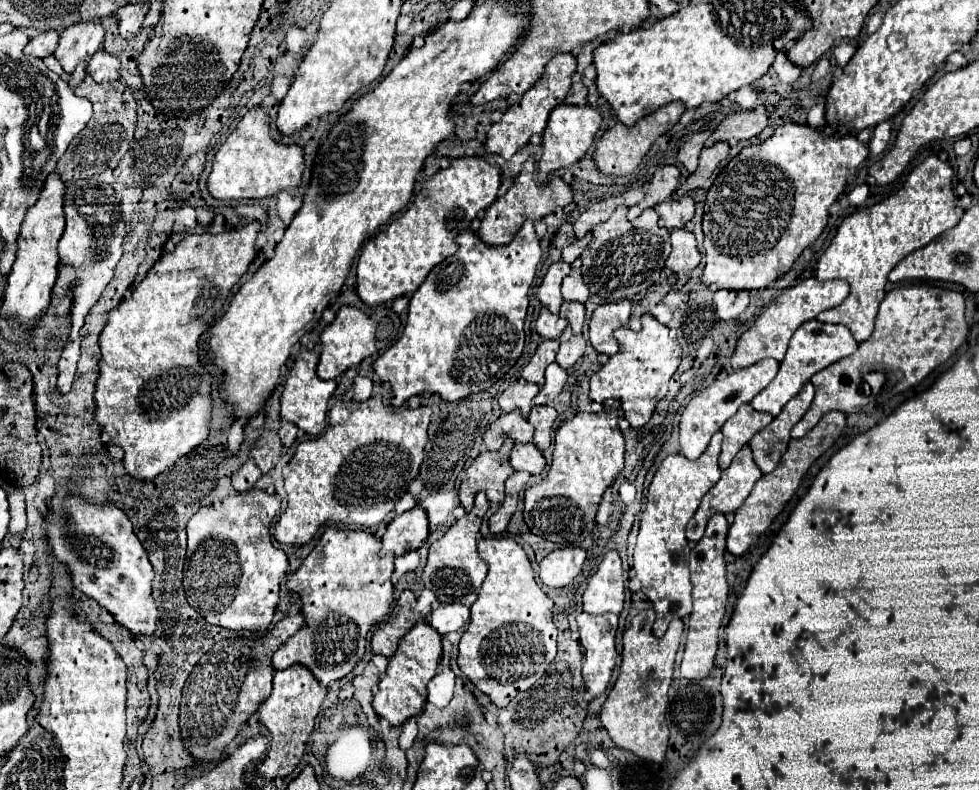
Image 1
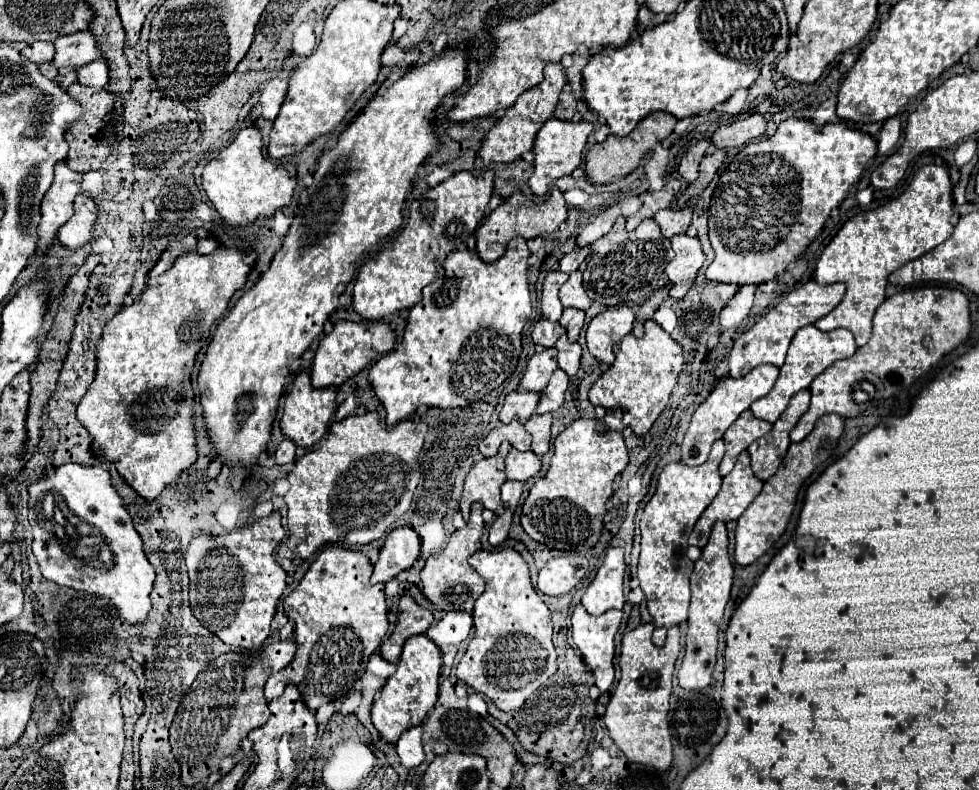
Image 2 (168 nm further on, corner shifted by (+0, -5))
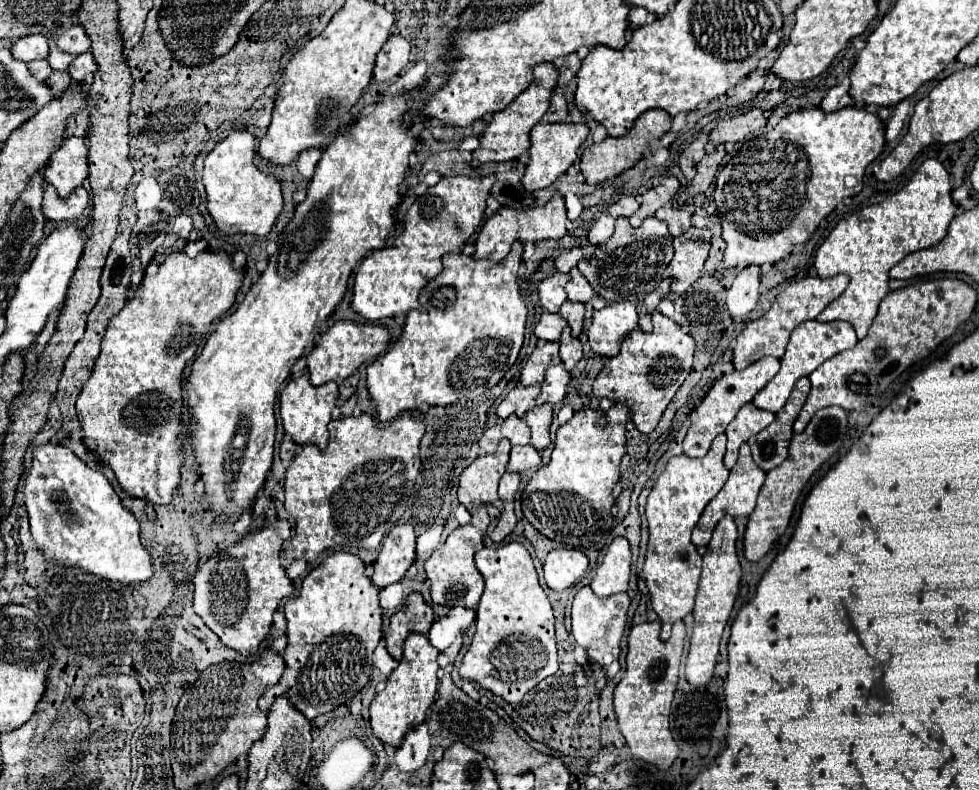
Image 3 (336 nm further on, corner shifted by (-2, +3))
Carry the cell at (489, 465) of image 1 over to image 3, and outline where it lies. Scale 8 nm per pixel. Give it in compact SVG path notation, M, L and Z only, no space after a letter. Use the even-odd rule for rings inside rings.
M502 440L494 454L478 456L460 476L458 500L468 510L478 504L494 504L502 510L502 500L498 498L498 480L506 472L510 454L510 440Z

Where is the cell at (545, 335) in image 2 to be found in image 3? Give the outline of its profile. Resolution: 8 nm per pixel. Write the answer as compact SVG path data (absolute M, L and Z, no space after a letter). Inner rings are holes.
M544 312L534 328L534 334L542 340L560 340L564 328L566 328L566 320L560 314Z

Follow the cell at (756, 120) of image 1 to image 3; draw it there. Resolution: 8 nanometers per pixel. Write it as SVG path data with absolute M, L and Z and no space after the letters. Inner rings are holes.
M752 108L746 114L740 116L732 116L728 120L722 120L716 124L716 128L710 132L710 142L712 144L726 144L726 142L740 142L744 140L748 134L760 130L766 126L766 118L762 114L762 110Z

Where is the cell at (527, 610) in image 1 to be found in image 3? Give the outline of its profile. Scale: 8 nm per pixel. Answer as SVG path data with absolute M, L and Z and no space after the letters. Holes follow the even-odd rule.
M508 542L496 548L482 548L476 554L476 568L486 580L484 594L476 608L476 634L472 644L462 658L460 676L478 682L482 688L504 698L510 704L522 700L522 696L532 690L540 680L552 676L558 670L556 662L556 634L554 634L554 612L544 588L538 584L534 562L528 550L520 542Z

